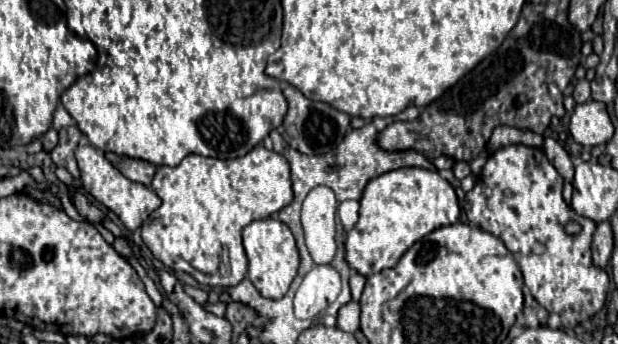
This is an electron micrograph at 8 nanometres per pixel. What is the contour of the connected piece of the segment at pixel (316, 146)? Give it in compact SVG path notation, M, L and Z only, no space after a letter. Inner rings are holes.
M287 85L283 89L283 95L289 103L289 111L283 119L283 139L293 149L297 149L299 153L305 153L305 155L321 155L321 153L333 151L333 147L337 147L337 143L341 143L341 139L349 131L349 121L351 121L349 115L345 115L343 111L337 111L335 107L331 107L327 103L307 99L301 91L297 91L291 85Z

